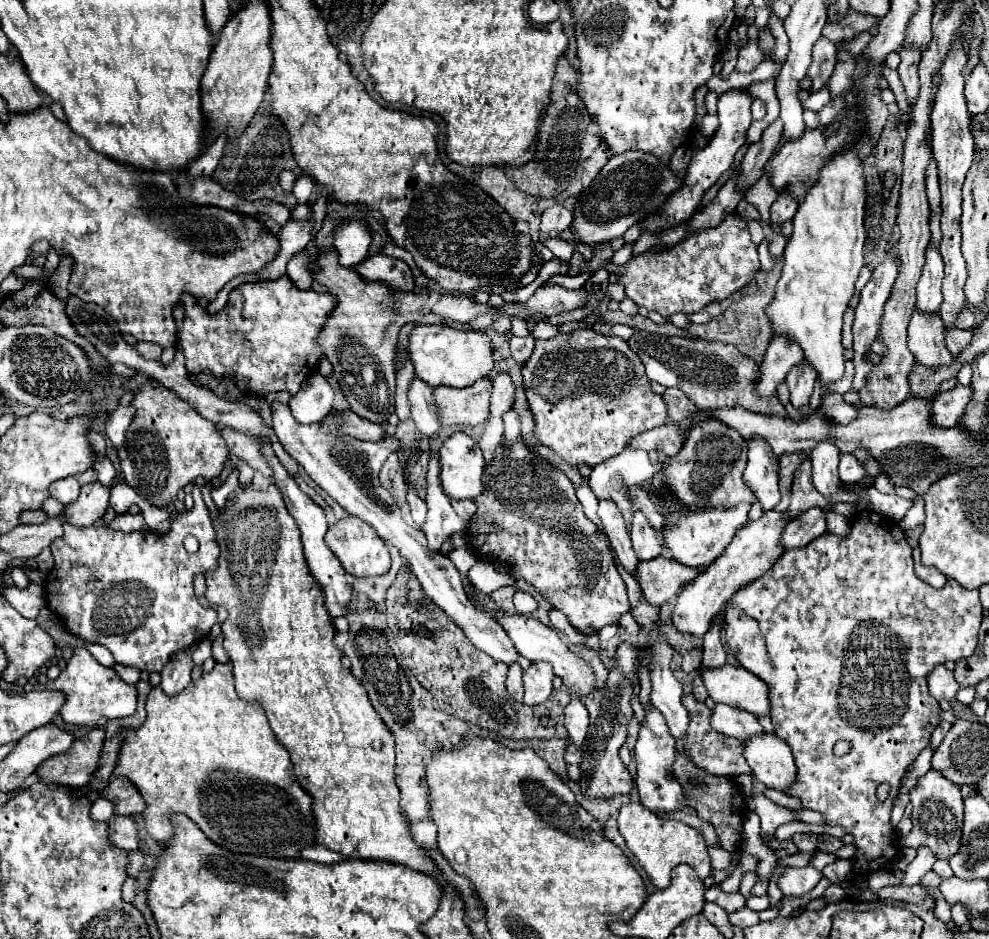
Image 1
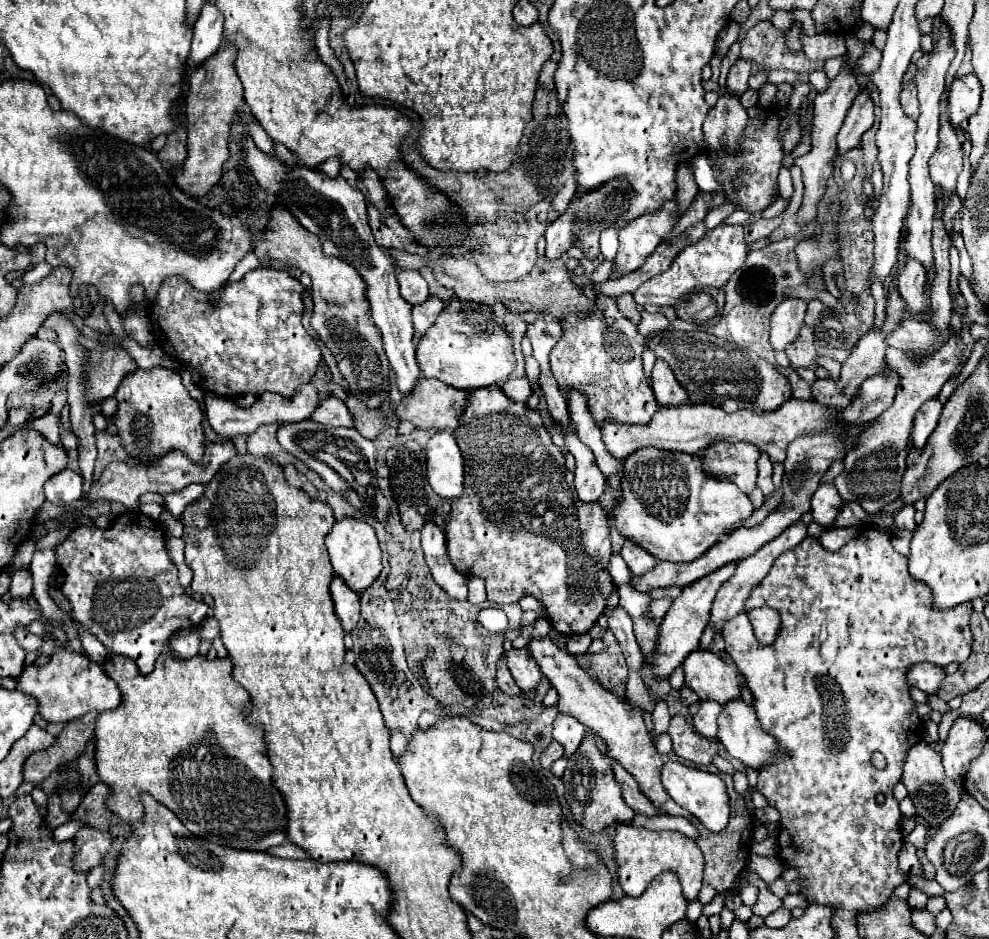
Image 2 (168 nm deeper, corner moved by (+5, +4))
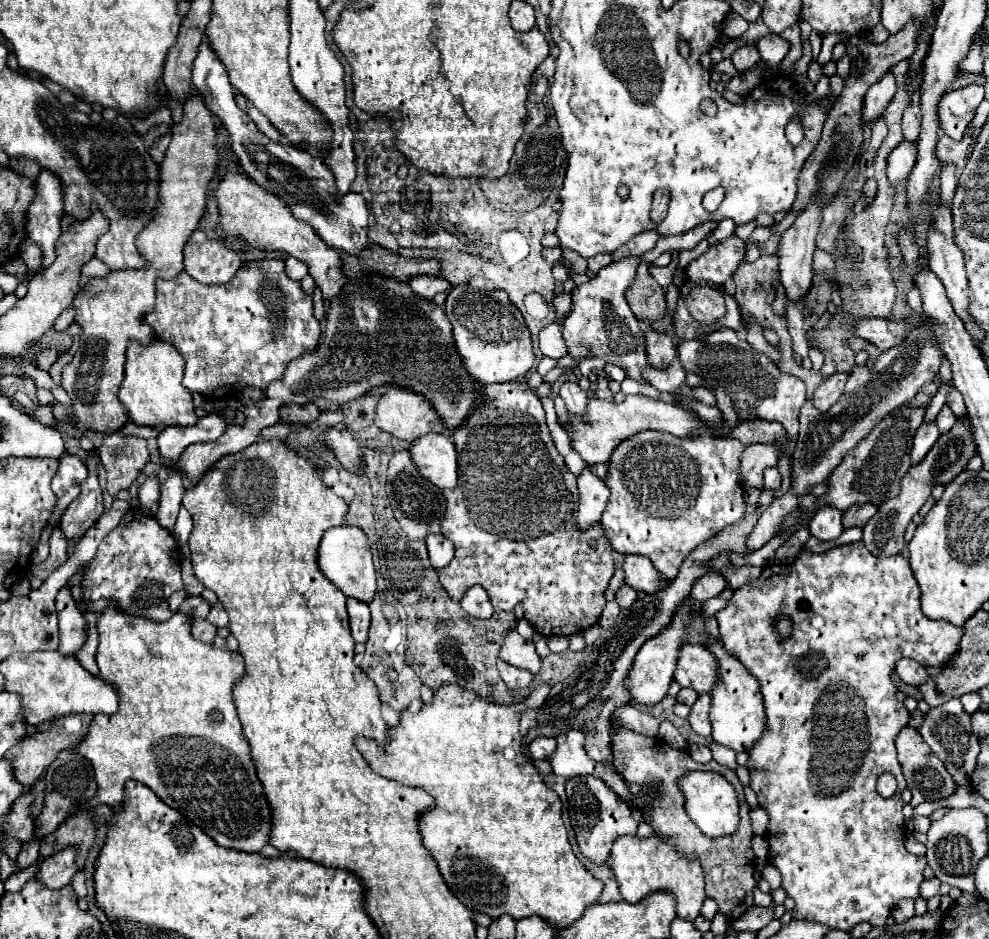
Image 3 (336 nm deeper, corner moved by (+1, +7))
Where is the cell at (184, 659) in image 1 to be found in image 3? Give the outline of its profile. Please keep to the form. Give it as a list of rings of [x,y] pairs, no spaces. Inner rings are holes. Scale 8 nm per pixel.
[[[195,618],[193,620],[193,636],[201,642],[213,642],[217,636],[217,628],[207,618]]]

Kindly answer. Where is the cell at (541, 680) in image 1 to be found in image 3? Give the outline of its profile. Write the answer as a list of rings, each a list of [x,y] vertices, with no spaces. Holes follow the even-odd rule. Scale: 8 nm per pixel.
[[[515,630],[505,636],[505,640],[501,644],[501,650],[499,650],[499,658],[509,662],[511,666],[525,668],[525,670],[529,670],[533,674],[537,674],[539,666],[541,666],[541,658],[537,656],[533,642],[525,640]]]

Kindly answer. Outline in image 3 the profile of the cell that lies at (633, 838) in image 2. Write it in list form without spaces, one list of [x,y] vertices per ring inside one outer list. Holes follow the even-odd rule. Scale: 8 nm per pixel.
[[[619,836],[613,844],[609,868],[615,872],[625,902],[637,904],[651,892],[663,890],[671,892],[677,898],[677,918],[693,922],[699,916],[701,906],[705,902],[701,864],[697,864],[697,860],[687,860],[683,856],[677,856],[677,850],[669,848],[665,840],[655,836],[649,836],[645,840],[637,836]]]

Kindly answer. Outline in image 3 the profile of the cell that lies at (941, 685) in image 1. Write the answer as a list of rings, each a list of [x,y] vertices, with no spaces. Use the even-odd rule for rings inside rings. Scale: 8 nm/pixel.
[[[901,658],[897,664],[895,664],[895,672],[899,674],[899,678],[905,682],[905,684],[911,684],[911,686],[919,686],[921,682],[927,680],[927,672],[925,672],[925,666],[909,660],[909,658]]]

